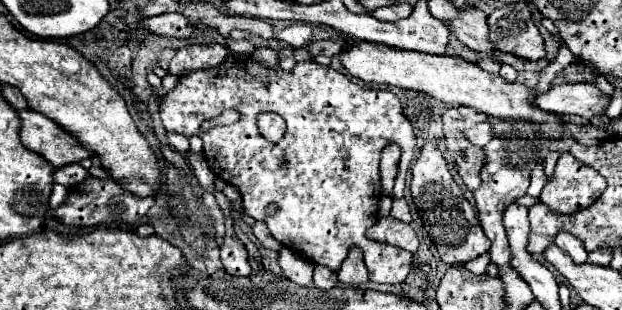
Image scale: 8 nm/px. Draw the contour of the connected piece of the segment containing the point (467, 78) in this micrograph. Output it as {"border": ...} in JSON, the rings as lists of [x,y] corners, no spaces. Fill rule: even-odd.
{"border":[[[354,42],[348,44],[346,50],[340,54],[342,66],[354,76],[364,82],[376,82],[376,84],[392,84],[400,88],[410,88],[410,90],[420,90],[430,96],[434,96],[440,102],[446,104],[464,104],[472,106],[488,116],[494,118],[522,118],[522,120],[532,120],[536,128],[542,130],[542,136],[550,140],[560,140],[562,138],[562,128],[566,126],[562,120],[558,120],[556,114],[540,112],[540,108],[532,106],[532,98],[544,90],[550,88],[550,84],[540,78],[536,90],[526,88],[524,84],[508,84],[504,78],[484,72],[478,64],[466,62],[462,58],[454,56],[434,56],[434,54],[420,54],[420,52],[410,52],[410,50],[398,50],[386,44],[374,44],[374,42]]]}

